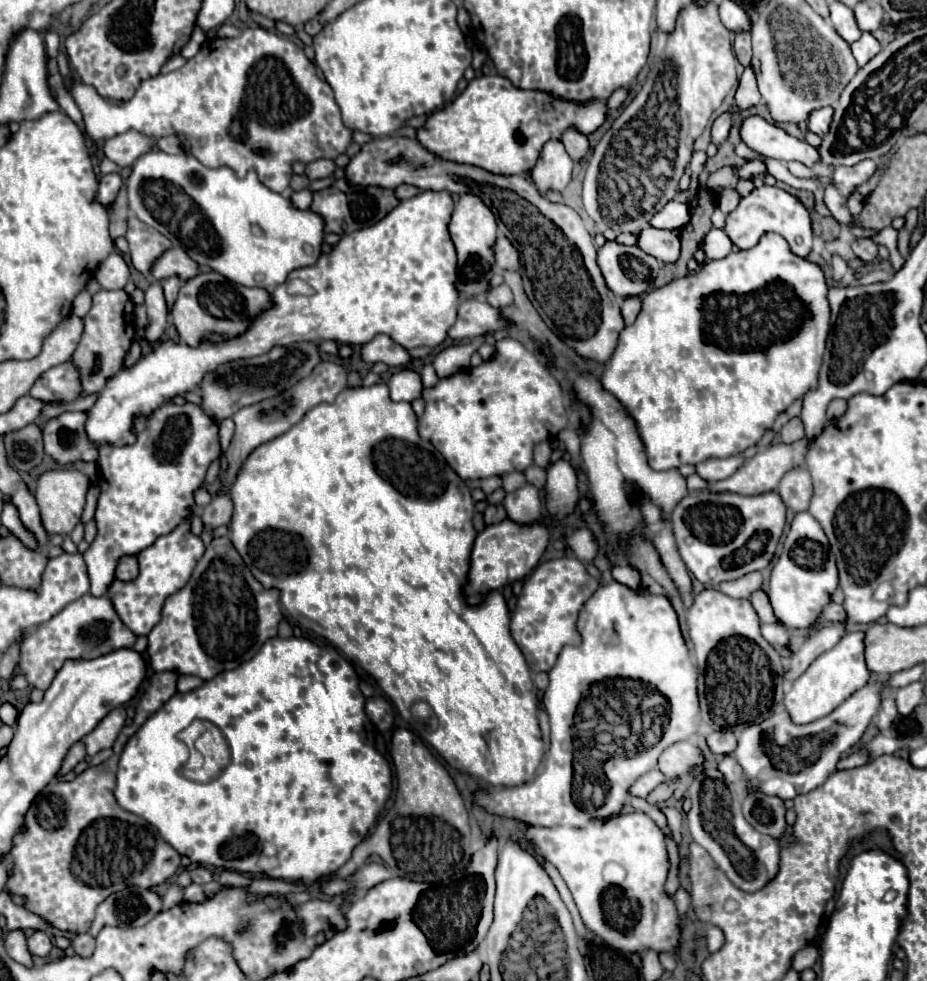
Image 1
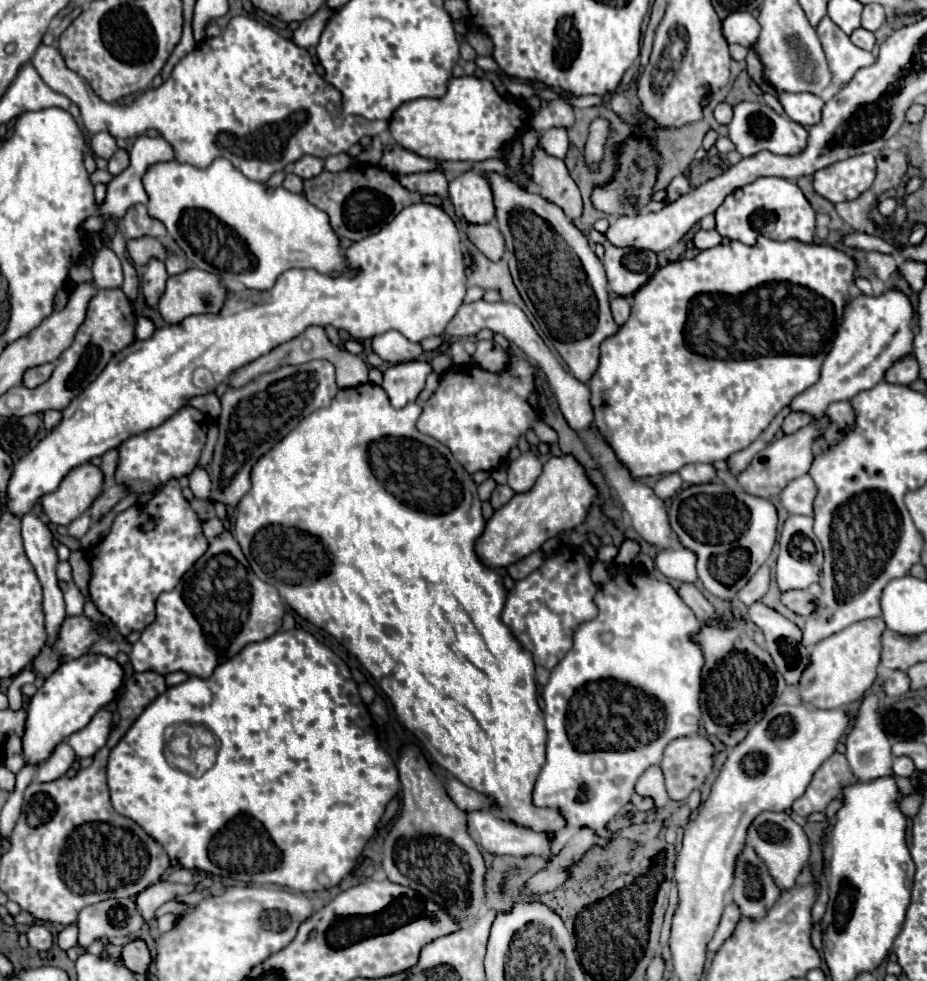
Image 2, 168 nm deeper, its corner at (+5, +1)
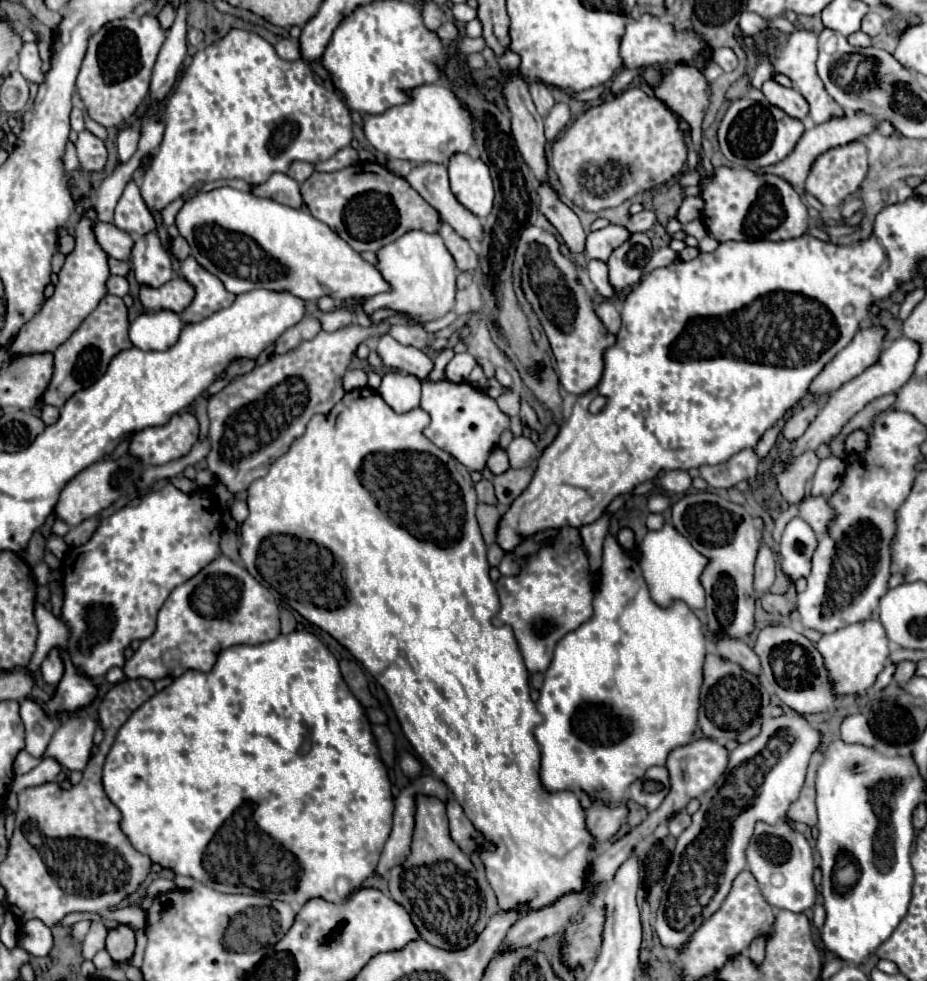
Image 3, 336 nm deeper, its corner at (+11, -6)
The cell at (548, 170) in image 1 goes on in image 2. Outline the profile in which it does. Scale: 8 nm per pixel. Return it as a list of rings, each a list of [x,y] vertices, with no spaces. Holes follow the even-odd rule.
[[[550,128],[542,134],[540,138],[540,146],[550,154],[550,156],[556,156],[556,158],[564,158],[566,152],[568,152],[568,132],[566,128]]]

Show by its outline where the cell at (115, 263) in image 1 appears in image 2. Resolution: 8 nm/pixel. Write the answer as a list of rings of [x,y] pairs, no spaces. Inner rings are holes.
[[[102,248],[94,256],[92,264],[94,282],[98,288],[120,288],[122,286],[122,266],[110,248]]]

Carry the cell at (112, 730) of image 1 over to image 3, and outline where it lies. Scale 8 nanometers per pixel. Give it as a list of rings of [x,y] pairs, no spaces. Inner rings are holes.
[[[68,717],[60,723],[60,729],[56,729],[46,755],[60,755],[56,761],[60,761],[62,767],[84,771],[94,745],[94,729],[96,721],[92,717]]]

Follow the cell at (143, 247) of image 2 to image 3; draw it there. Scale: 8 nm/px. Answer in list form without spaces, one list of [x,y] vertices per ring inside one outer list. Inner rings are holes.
[[[102,221],[96,223],[94,235],[96,235],[100,247],[108,255],[112,255],[114,259],[120,259],[120,261],[130,261],[130,253],[134,247],[132,235],[128,235],[126,231],[120,231],[118,227],[114,227],[110,223],[102,223]]]

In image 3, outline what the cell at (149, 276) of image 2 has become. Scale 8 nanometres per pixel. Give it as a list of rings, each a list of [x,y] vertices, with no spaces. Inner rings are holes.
[[[148,233],[136,237],[132,249],[132,271],[138,285],[146,287],[162,287],[172,279],[172,261],[168,259],[168,251],[160,245],[158,235]]]

